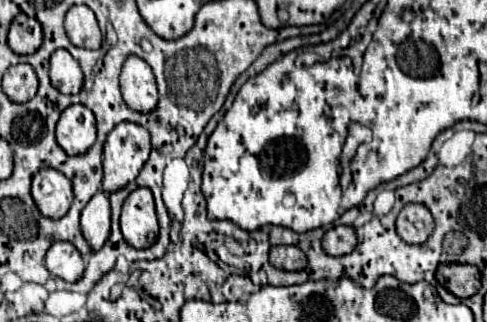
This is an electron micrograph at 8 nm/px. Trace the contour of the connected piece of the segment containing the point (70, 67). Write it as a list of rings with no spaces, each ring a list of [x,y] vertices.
[[[58,48],[50,56],[50,80],[52,80],[52,86],[64,94],[78,94],[80,92],[82,70],[68,50]]]

